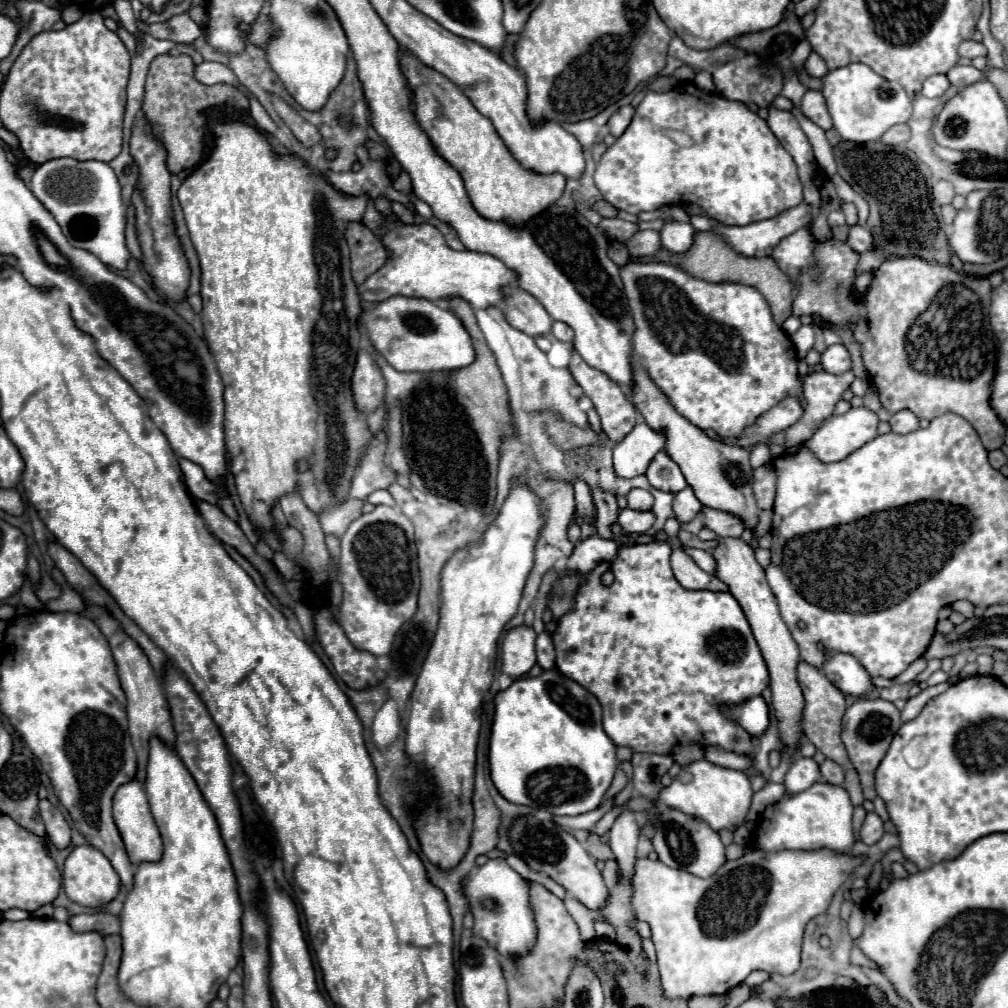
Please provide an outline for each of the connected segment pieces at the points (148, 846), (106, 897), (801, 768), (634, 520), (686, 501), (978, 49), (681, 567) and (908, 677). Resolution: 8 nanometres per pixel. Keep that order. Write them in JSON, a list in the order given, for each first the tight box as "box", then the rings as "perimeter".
[{"box":[114,778,162,864],"perimeter":[[[136,778],[122,784],[116,790],[116,794],[114,794],[114,822],[122,834],[122,840],[126,844],[126,852],[128,852],[132,864],[140,864],[146,860],[158,860],[162,856],[162,838],[160,838],[158,826],[154,822],[154,816],[150,812],[146,792]]]},{"box":[62,844,120,908],"perimeter":[[[90,844],[72,848],[72,852],[68,854],[66,864],[64,864],[62,884],[64,884],[66,896],[72,902],[76,902],[80,906],[90,906],[90,908],[98,908],[102,904],[108,904],[120,892],[120,878],[114,872],[112,864],[108,862],[108,858],[98,848],[92,848]]]},{"box":[784,756,820,794],"perimeter":[[[798,756],[788,772],[786,772],[786,778],[784,778],[784,784],[786,784],[786,794],[796,794],[796,792],[802,792],[802,790],[808,790],[814,782],[820,780],[820,770],[818,770],[818,764],[812,760],[812,758],[802,758]]]},{"box":[616,508,654,534],"perimeter":[[[624,508],[618,512],[616,524],[622,528],[624,534],[644,534],[654,524],[654,514]]]},{"box":[674,488,702,524],"perimeter":[[[684,488],[674,496],[674,516],[680,524],[692,522],[700,510],[702,510],[702,504],[696,500],[692,488]]]},{"box":[958,40,986,58],"perimeter":[[[964,40],[958,48],[958,54],[964,58],[976,58],[976,56],[986,56],[986,46],[982,42],[974,40]]]},{"box":[672,548,728,592],"perimeter":[[[682,548],[672,550],[672,570],[674,570],[674,576],[680,582],[680,586],[686,590],[712,590],[712,592],[726,592],[728,590],[728,586],[720,578],[700,570],[684,554]]]},{"box":[894,658,926,684],"perimeter":[[[918,658],[918,660],[914,660],[914,662],[912,662],[912,664],[910,664],[910,666],[908,666],[908,668],[894,680],[894,682],[896,682],[896,684],[912,682],[924,668],[926,668],[926,660],[924,660],[924,658]]]}]

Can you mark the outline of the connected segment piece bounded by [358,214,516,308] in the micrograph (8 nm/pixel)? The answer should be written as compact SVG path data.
M390 214L388 218L384 218L384 226L386 234L382 234L380 240L384 248L392 252L392 256L380 270L370 274L364 284L358 286L360 296L366 288L366 302L380 302L396 294L426 298L432 302L460 296L470 302L472 308L488 308L502 304L502 288L516 280L516 274L490 254L452 250L446 244L442 232L428 222L408 226L396 214Z

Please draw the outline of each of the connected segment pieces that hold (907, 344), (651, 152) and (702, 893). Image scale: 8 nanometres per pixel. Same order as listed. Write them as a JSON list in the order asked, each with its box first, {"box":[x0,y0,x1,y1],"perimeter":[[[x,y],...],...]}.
[{"box":[794,242,1006,450],"perimeter":[[[820,242],[814,250],[814,264],[804,268],[796,278],[798,292],[794,294],[794,316],[818,314],[830,324],[848,324],[852,328],[852,334],[862,348],[862,362],[868,370],[870,382],[876,388],[882,406],[890,414],[910,410],[918,418],[934,420],[936,416],[954,412],[974,426],[986,450],[1000,448],[1004,444],[1006,426],[990,408],[990,382],[994,378],[998,350],[988,320],[992,294],[988,278],[972,278],[966,274],[958,274],[948,266],[928,264],[914,256],[890,258],[874,272],[874,280],[868,292],[854,298],[850,294],[850,288],[854,288],[856,266],[858,252],[854,252],[846,242]]]},{"box":[594,88,802,226],"perimeter":[[[684,88],[648,92],[644,96],[626,132],[602,154],[594,172],[594,182],[606,202],[630,214],[656,210],[664,204],[692,202],[704,208],[710,218],[728,226],[744,226],[774,218],[802,202],[802,184],[796,164],[770,132],[766,120],[748,110],[742,102],[732,102],[712,94],[698,98]]]},{"box":[630,850,862,1000],"perimeter":[[[750,850],[734,862],[726,862],[710,878],[698,878],[690,872],[668,868],[660,860],[638,858],[634,864],[634,876],[630,880],[632,912],[636,920],[648,922],[652,930],[664,996],[690,1000],[692,996],[728,994],[754,970],[780,976],[794,974],[800,968],[804,926],[814,916],[828,910],[834,892],[842,886],[858,862],[862,862],[862,858],[834,854],[832,850]]]}]

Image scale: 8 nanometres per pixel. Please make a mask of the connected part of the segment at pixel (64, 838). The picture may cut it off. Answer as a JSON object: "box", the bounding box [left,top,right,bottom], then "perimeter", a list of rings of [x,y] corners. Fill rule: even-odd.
{"box":[40,800,70,848],"perimeter":[[[40,800],[40,818],[46,824],[46,834],[50,838],[50,842],[56,848],[66,848],[70,846],[70,826],[64,818],[64,814],[52,806],[48,800]]]}

